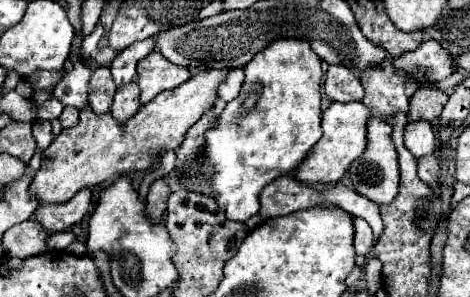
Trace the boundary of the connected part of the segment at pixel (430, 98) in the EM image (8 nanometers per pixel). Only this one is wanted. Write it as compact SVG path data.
M422 87L418 89L410 99L410 113L408 117L412 121L434 121L440 117L442 107L446 105L448 95L434 87Z

